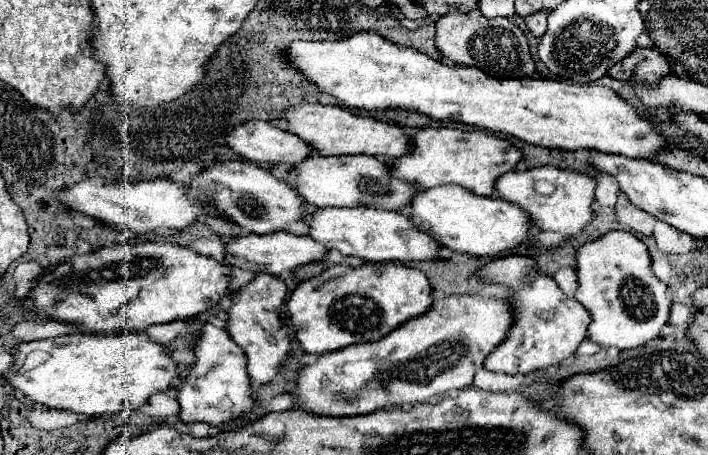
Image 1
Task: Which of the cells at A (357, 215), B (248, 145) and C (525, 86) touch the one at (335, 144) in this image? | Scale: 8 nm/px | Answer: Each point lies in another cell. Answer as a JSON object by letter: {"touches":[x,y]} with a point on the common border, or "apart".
{"A":"apart","B":{"touches":[301,138]},"C":{"touches":[358,111]}}

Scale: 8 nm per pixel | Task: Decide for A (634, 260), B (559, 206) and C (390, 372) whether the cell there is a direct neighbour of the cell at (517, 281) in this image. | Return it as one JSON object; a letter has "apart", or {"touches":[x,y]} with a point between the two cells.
{"A":{"touches":[587,310]},"B":"apart","C":{"touches":[506,334]}}

